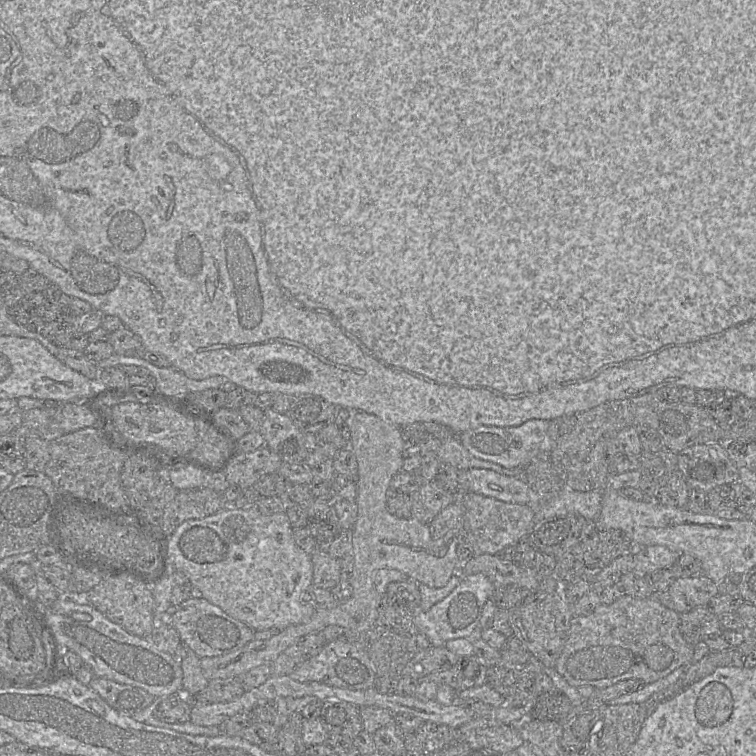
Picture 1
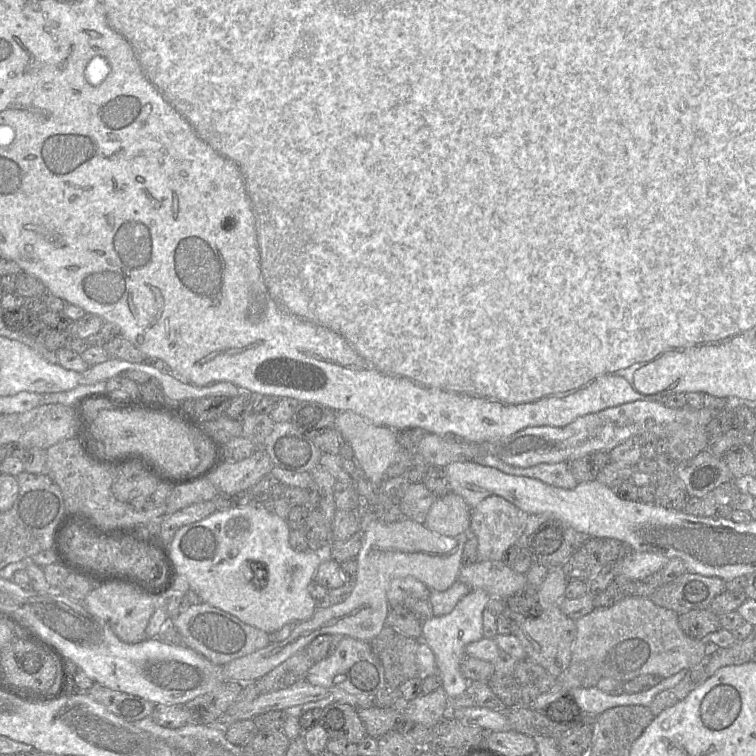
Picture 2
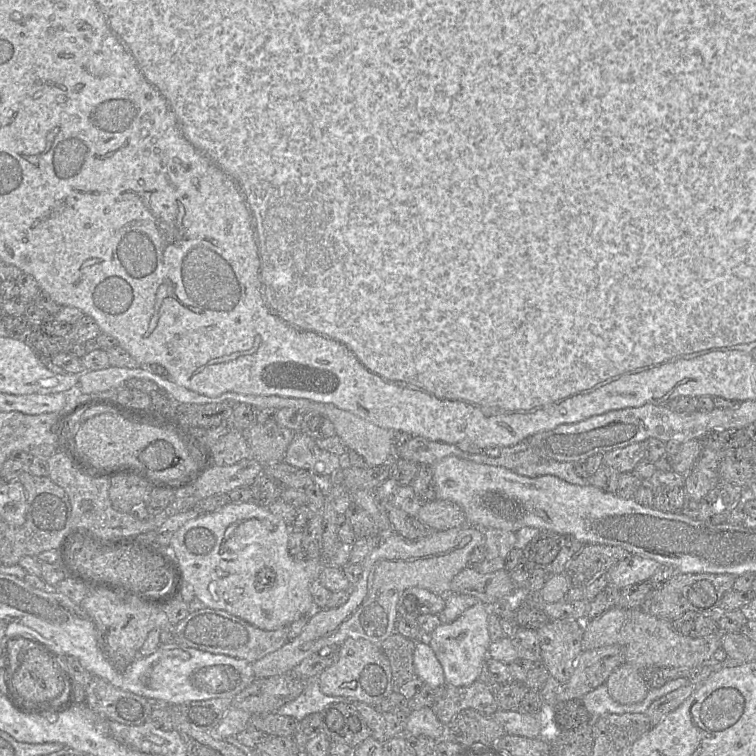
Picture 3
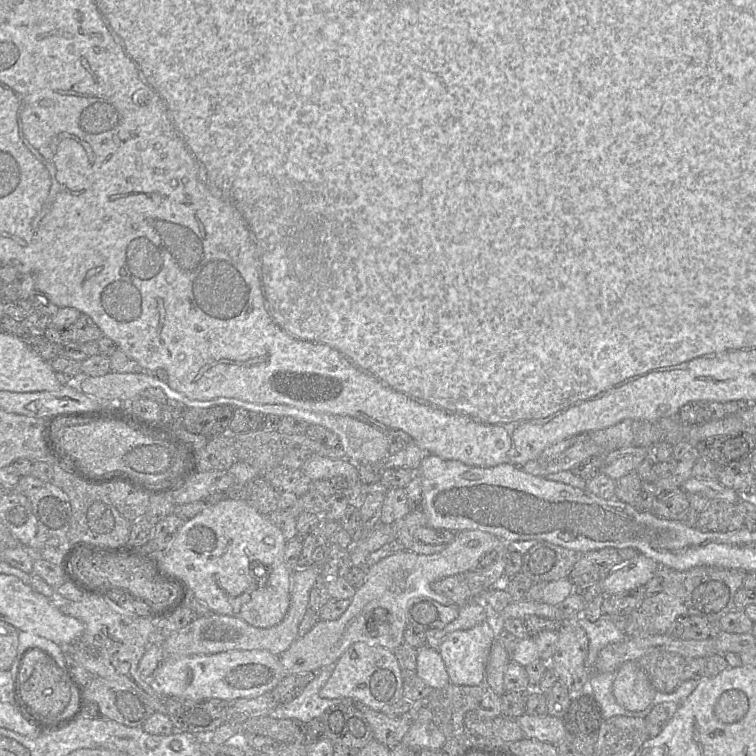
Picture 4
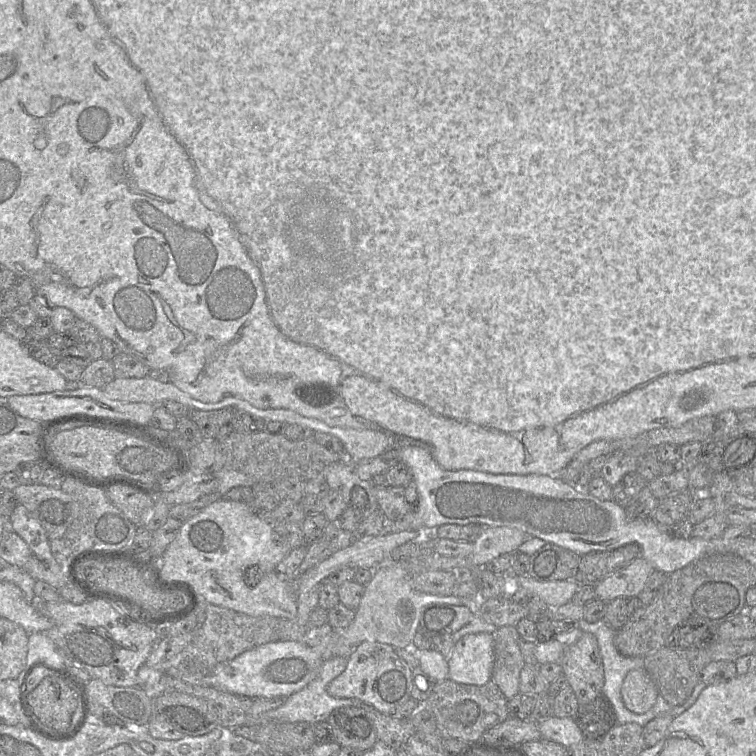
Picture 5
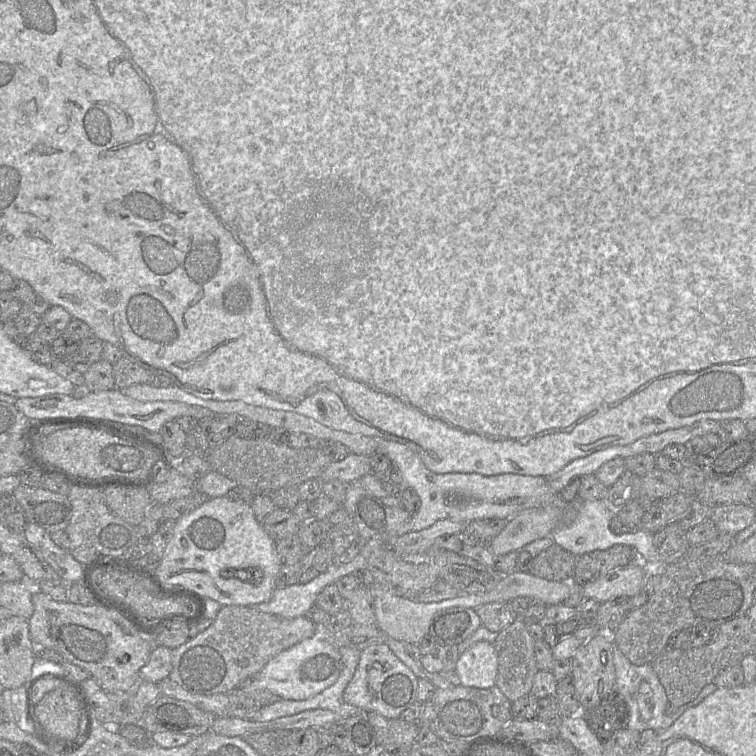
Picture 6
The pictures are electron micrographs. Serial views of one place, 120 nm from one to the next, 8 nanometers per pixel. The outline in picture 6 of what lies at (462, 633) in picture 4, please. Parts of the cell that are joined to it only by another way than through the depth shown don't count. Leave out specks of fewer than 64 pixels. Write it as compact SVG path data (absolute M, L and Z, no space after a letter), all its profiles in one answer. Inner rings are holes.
M478 641L460 654L453 677L466 687L490 688L495 686L498 657L493 644Z

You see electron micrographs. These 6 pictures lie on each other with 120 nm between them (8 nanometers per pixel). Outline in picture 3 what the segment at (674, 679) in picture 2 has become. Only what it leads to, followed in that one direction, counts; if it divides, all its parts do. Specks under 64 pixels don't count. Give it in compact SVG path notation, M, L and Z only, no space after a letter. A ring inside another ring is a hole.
M678 678L660 688L649 689L645 699L636 704L624 705L615 701L608 692L606 684L602 684L582 697L582 701L590 713L590 725L594 725L602 716L624 713L646 713L650 705L658 698L690 683L689 679Z

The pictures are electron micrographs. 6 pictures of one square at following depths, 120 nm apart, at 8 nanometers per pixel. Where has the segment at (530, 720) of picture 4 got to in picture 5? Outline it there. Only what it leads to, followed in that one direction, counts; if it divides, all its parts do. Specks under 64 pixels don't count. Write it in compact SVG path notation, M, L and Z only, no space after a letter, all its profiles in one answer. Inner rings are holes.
M552 715L536 722L541 739L554 741L566 748L584 741L573 718L558 718Z

